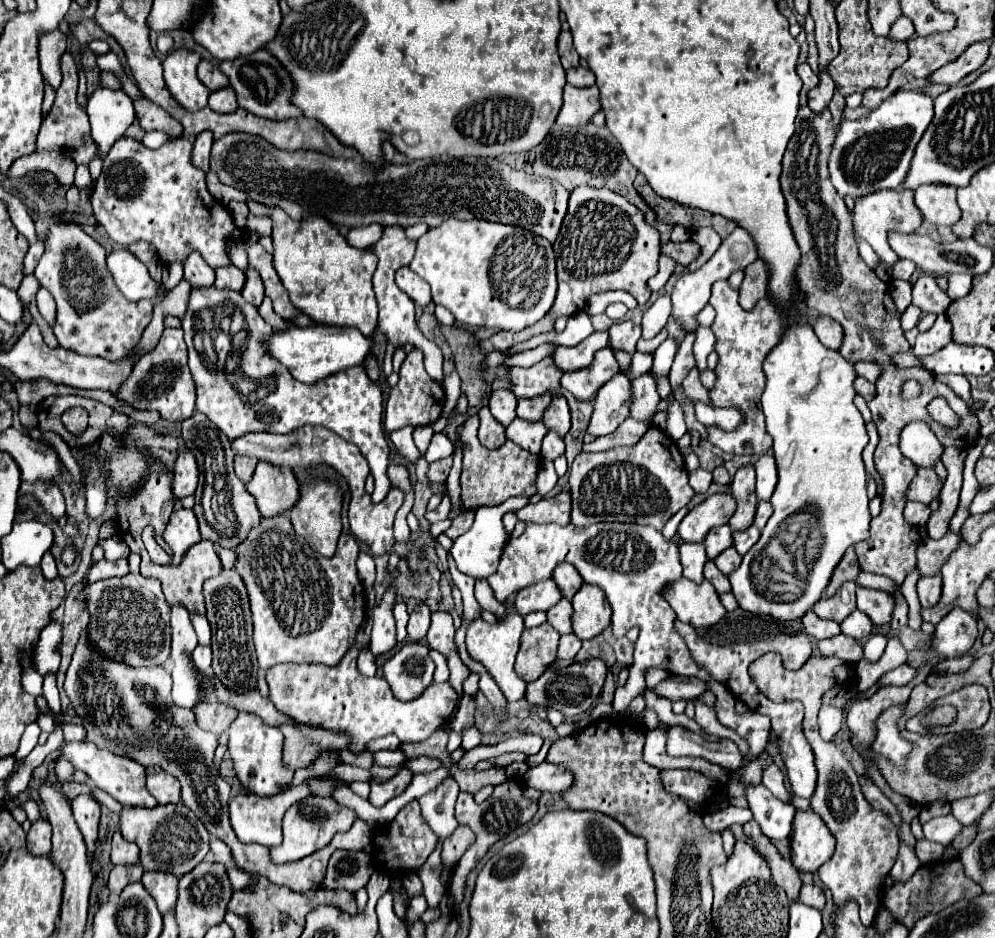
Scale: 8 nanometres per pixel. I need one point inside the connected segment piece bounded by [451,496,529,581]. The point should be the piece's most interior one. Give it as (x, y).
(476, 553)

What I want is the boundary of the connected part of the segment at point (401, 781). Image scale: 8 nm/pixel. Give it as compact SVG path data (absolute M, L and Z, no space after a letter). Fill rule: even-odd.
M399 769L399 773L395 777L391 777L389 781L371 783L371 793L369 793L369 803L375 807L383 807L389 799L401 795L405 791L405 787L411 783L413 773L409 769Z

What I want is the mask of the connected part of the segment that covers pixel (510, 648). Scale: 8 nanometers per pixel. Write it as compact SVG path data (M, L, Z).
M505 603L505 607L507 607L507 613L505 613L503 619L497 619L497 623L487 623L483 619L473 621L467 627L465 645L467 645L467 653L471 655L471 659L479 661L487 669L487 673L493 677L493 681L497 681L497 687L501 689L505 699L507 701L517 701L525 695L525 685L527 685L513 671L515 655L517 655L517 649L519 649L519 639L521 639L521 633L525 629L525 625L523 625L523 617L517 613L513 603Z

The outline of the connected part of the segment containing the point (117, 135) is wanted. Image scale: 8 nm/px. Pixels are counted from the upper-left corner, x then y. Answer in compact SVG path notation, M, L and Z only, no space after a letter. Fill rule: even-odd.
M99 87L87 103L87 115L91 123L91 137L97 145L97 157L89 161L91 177L97 179L103 167L103 159L107 157L111 145L121 139L127 127L135 121L133 99L117 89L103 89Z

